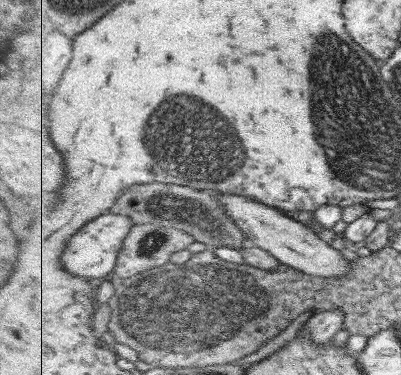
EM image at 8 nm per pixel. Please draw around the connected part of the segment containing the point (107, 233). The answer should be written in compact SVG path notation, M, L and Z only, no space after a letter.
M111 212L105 213L93 221L89 221L89 224L83 226L83 228L69 240L69 244L67 244L67 248L65 248L62 262L64 262L66 270L74 276L104 280L111 272L114 273L118 265L123 244L125 244L127 236L129 236L131 228L135 225L136 222L133 217Z

